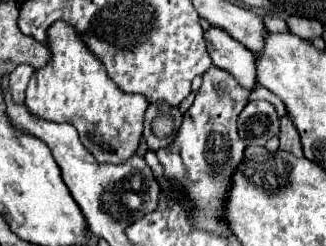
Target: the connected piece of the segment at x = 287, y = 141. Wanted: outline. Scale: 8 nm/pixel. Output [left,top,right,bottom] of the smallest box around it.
[279,116,303,158]

